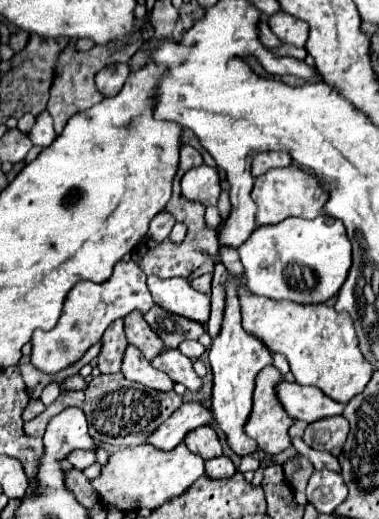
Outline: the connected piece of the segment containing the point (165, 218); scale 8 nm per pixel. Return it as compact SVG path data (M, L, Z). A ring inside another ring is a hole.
M160 211L152 221L150 221L150 229L148 229L148 237L150 239L154 239L154 241L164 241L166 237L168 237L168 233L172 231L172 227L174 227L174 219L170 217L170 213L166 213L166 211Z

